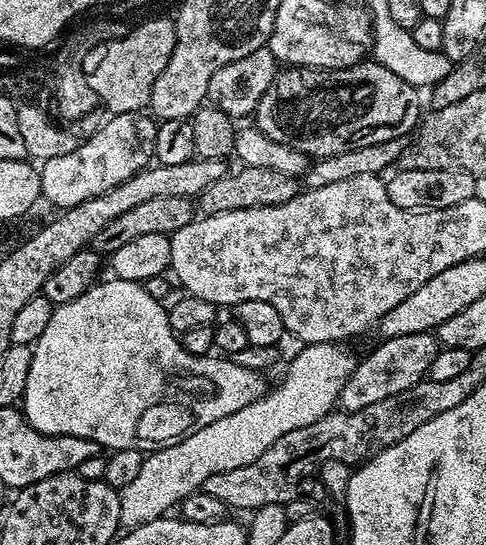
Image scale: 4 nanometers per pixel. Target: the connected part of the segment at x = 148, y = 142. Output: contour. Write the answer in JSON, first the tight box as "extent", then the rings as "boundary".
{"extent":[40,113,157,211],"boundary":[[[148,113],[115,114],[67,156],[51,156],[51,160],[40,163],[41,198],[58,211],[69,210],[83,200],[103,196],[107,188],[115,188],[154,161],[153,149],[157,135],[157,122]]]}

